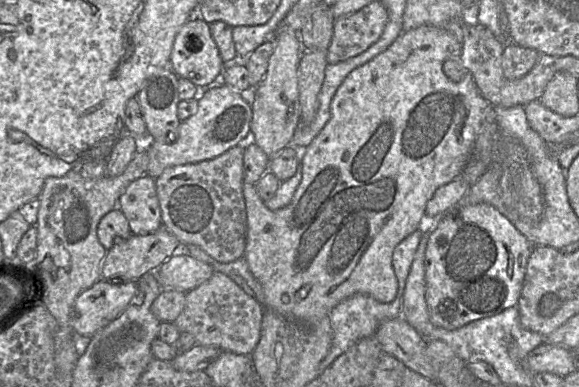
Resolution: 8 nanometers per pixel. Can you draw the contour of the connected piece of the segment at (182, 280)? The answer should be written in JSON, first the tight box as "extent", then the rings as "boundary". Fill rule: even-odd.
{"extent":[158,253,214,292],"boundary":[[[177,253],[162,263],[158,269],[158,278],[162,289],[174,289],[189,292],[207,281],[214,269],[195,257]]]}

